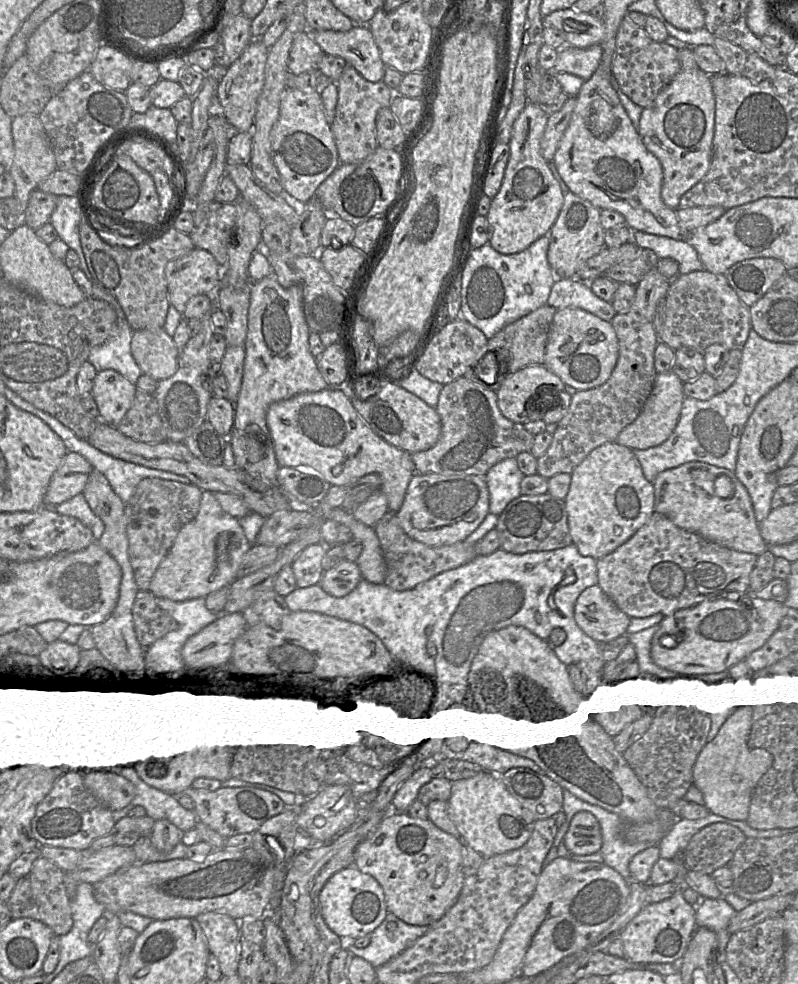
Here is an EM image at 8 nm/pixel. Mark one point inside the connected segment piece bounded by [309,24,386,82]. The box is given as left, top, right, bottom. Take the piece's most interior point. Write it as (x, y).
(357, 47)

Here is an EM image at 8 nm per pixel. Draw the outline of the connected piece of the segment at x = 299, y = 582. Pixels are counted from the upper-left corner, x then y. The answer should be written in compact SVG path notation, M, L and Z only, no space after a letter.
M319 544L306 547L292 562L291 567L296 580L296 587L306 588L319 584L324 573L322 559L325 549Z

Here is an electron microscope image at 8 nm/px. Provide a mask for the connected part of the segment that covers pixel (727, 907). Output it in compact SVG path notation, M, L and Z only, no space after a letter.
M731 890L723 892L723 896L717 899L701 899L695 906L696 929L705 927L714 931L722 945L727 946L731 937L728 930L731 919L750 903Z

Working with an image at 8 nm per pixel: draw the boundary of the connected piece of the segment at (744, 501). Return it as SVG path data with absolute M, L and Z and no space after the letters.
M691 461L659 473L652 484L654 511L669 518L677 527L737 552L759 556L767 550L751 498L733 471Z

